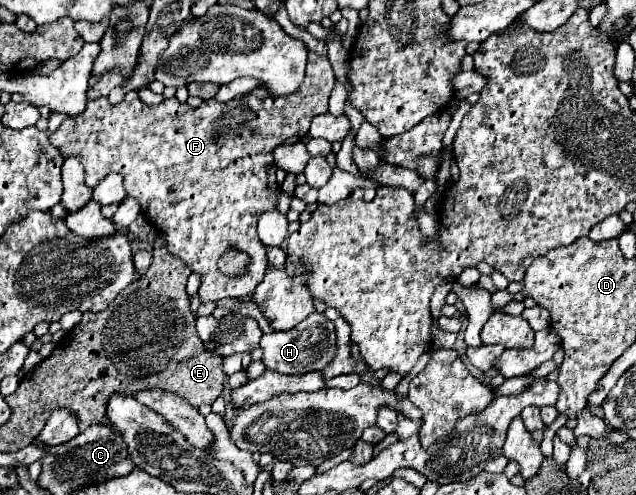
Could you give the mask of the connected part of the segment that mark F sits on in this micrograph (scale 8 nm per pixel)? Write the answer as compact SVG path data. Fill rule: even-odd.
M309 52L305 82L295 94L291 94L291 98L271 98L271 94L267 94L267 98L259 98L259 88L255 88L251 94L229 102L207 100L199 108L191 108L189 104L181 104L177 98L163 100L157 106L147 106L137 98L135 92L127 92L123 102L119 102L117 106L111 106L107 98L87 102L83 114L67 118L59 126L59 130L51 134L51 144L57 146L65 158L79 156L83 160L85 184L89 188L95 188L99 180L103 180L111 172L123 176L127 196L139 200L143 214L167 240L169 252L185 260L191 270L201 276L201 302L215 302L227 296L247 296L263 280L263 274L267 270L267 252L257 236L257 220L263 212L277 208L281 194L281 188L269 190L267 180L267 170L273 162L273 150L279 144L293 144L305 138L311 118L327 112L333 84L335 76L327 56ZM231 248L245 252L251 258L253 276L231 278L219 272L217 262Z

